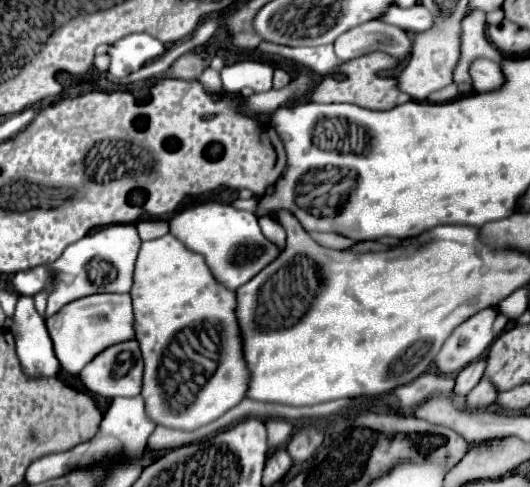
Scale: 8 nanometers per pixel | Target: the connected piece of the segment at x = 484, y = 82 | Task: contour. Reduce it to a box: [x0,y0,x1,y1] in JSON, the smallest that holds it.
[470,59,504,93]

